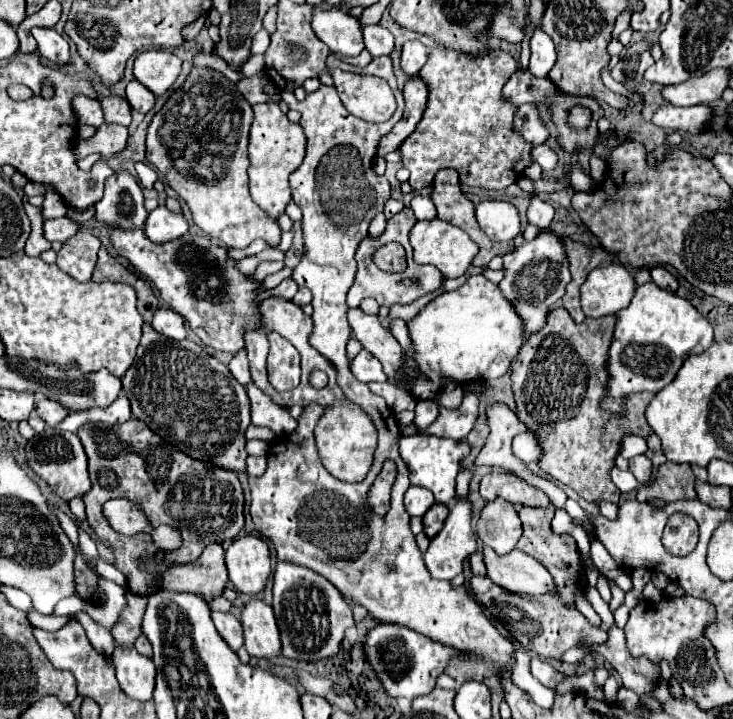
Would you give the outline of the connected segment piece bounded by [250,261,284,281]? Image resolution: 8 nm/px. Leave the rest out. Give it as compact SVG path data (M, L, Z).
M264 261L260 263L257 267L253 275L256 281L262 281L266 276L279 272L284 267L284 263L282 261Z

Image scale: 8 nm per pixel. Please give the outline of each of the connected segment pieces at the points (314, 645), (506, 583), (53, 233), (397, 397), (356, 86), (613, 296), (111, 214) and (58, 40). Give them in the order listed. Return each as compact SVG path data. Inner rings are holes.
M289 561L277 563L273 585L273 609L277 625L281 629L283 657L289 659L317 661L337 655L345 629L355 623L351 607L345 603L343 595L331 581L307 567Z
M489 547L483 549L483 555L489 579L507 591L527 595L555 593L555 581L551 573L531 555L519 549L513 549L509 555L495 555L495 551Z
M61 217L61 219L49 219L43 225L45 229L45 237L49 241L67 241L69 237L73 237L75 233L81 231L81 223L73 221L71 217Z
M369 383L369 389L375 395L381 395L391 409L395 407L395 413L413 411L415 405L417 405L417 401L413 399L413 395L409 391L405 391L405 389L393 389L391 383Z
M333 69L331 75L335 79L339 97L351 115L371 123L381 123L391 119L395 113L397 105L387 81L379 77L345 73L341 69Z
M609 263L593 269L581 285L581 307L587 317L615 315L631 303L635 279L621 263Z
M119 171L107 179L105 195L95 205L93 217L103 225L115 225L119 229L143 229L147 215L141 185L129 173Z
M35 27L35 31L31 31L33 37L39 43L39 53L59 65L65 65L69 59L69 43L55 31L55 29L43 29L43 27Z

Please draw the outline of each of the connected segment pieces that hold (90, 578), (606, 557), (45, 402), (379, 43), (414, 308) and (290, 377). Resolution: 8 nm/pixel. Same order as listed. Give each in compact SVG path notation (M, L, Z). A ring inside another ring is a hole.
M77 551L77 557L75 557L75 583L77 583L79 597L83 597L83 599L91 597L91 593L95 593L95 589L97 589L97 581L99 581L99 577L83 563L83 559Z
M592 538L591 540L590 555L594 565L607 578L612 580L624 592L631 589L631 578L627 576L625 571L616 564L614 559L597 538Z
M39 397L39 401L37 401L37 415L47 423L47 425L57 425L57 423L61 423L69 413L71 413L71 409L69 407L65 407L63 403L59 403L59 401L53 401L53 399L47 399L47 397Z
M371 25L371 27L363 27L363 39L365 39L365 49L371 53L371 57L381 57L381 55L389 55L393 51L393 35L379 27L379 25Z
M441 285L437 291L427 293L427 295L423 295L421 299L415 299L415 301L409 303L409 305L391 305L391 309L389 309L389 317L387 317L387 321L385 321L383 325L389 329L389 319L397 319L397 317L401 317L403 321L413 319L421 307L425 307L431 299L435 299L435 297L437 297L439 293L443 293L443 291L445 291L445 289L443 289L443 285Z
M271 332L267 335L270 350L267 357L267 371L269 382L277 391L293 389L299 383L301 367L299 367L299 353L286 339Z

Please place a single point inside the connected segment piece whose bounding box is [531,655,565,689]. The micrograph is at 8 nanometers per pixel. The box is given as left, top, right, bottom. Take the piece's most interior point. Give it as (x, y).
(540, 670)

